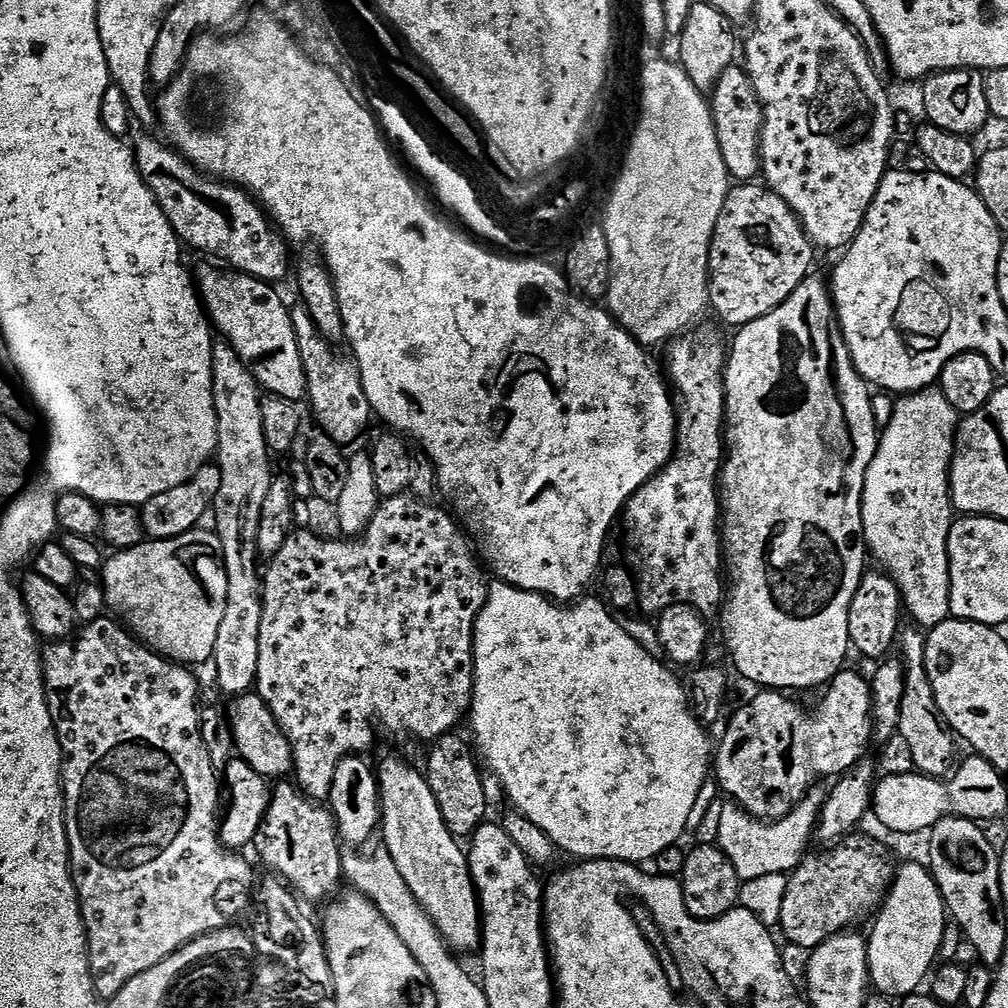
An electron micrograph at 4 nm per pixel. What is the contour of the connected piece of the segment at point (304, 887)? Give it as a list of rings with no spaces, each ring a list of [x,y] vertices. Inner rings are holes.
[[[288,782],[271,789],[264,821],[251,847],[256,848],[257,858],[273,872],[272,876],[283,881],[301,901],[335,897],[340,880],[342,884],[342,844],[336,822],[327,807],[309,800],[295,783],[284,783]]]

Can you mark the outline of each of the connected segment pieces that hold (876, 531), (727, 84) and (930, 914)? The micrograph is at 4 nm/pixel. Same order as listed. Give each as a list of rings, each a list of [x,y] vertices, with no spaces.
[[[939,387],[909,392],[895,401],[893,417],[878,436],[876,453],[866,470],[862,490],[862,526],[867,551],[887,572],[902,594],[902,604],[921,629],[937,628],[950,616],[950,566],[948,565],[948,535],[954,523],[952,493],[948,473],[956,452],[958,413],[941,394]]]
[[[743,67],[727,68],[710,93],[712,121],[716,124],[718,146],[726,162],[729,177],[736,182],[752,182],[762,172],[762,133],[764,108],[752,89],[752,79]]]
[[[923,863],[904,864],[895,869],[892,887],[888,889],[888,895],[884,897],[871,921],[872,933],[867,933],[868,942],[868,978],[871,987],[879,995],[889,998],[903,998],[911,996],[924,979],[929,979],[928,971],[944,944],[944,920],[946,924],[946,909],[944,899],[934,882],[932,873]]]

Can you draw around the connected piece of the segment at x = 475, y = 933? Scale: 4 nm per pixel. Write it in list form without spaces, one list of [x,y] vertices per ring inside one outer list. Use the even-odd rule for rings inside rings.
[[[388,760],[378,768],[378,787],[383,851],[394,858],[398,874],[406,878],[410,894],[440,932],[448,948],[457,953],[475,953],[482,944],[480,899],[476,897],[465,849],[456,845],[459,844],[457,837],[452,836],[446,822],[442,822],[442,810],[438,810],[438,802],[425,773],[415,772],[400,760]]]

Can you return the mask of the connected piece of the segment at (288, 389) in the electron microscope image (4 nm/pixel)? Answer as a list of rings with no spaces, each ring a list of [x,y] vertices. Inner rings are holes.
[[[208,268],[201,274],[200,280],[198,276],[198,296],[211,327],[224,335],[221,337],[267,395],[303,401],[308,394],[308,384],[289,305],[284,305],[283,298],[276,293],[277,289],[264,280],[235,270],[223,271]]]

